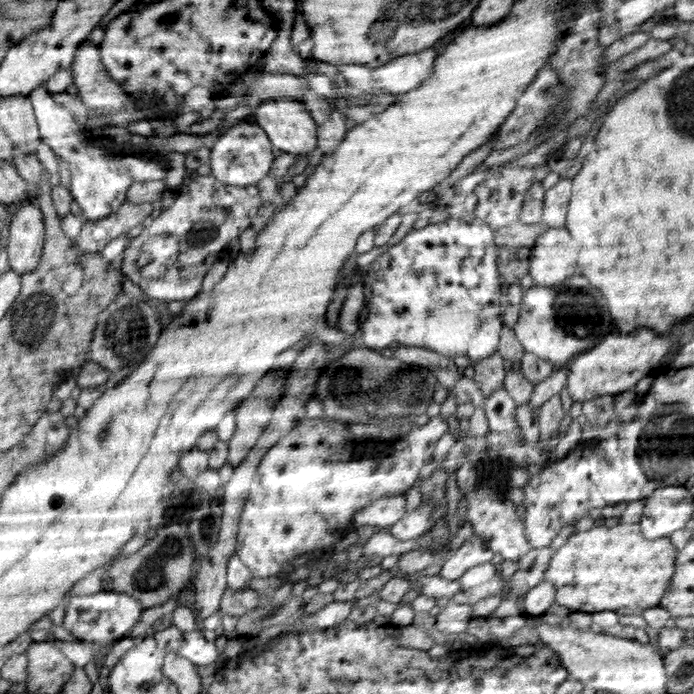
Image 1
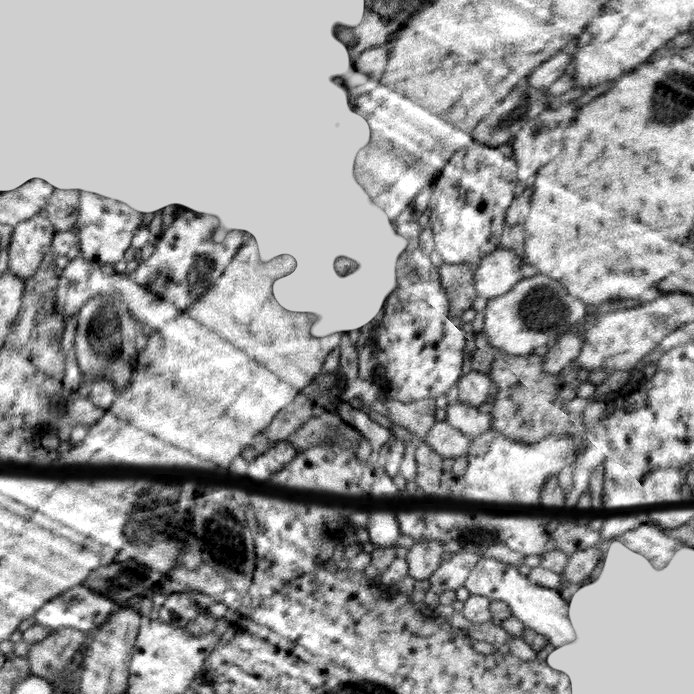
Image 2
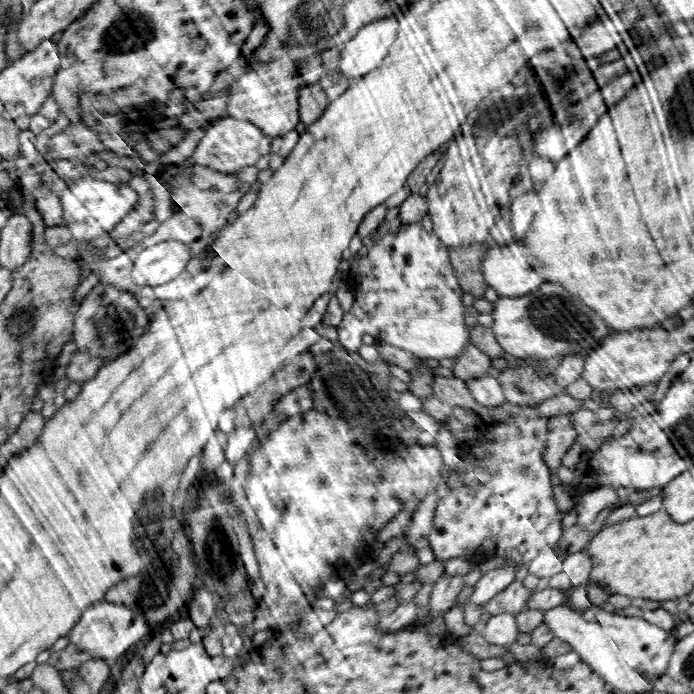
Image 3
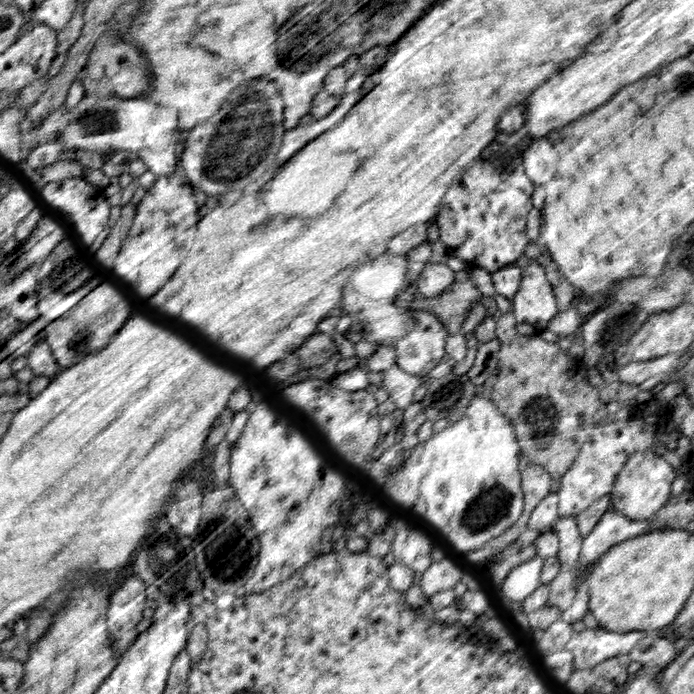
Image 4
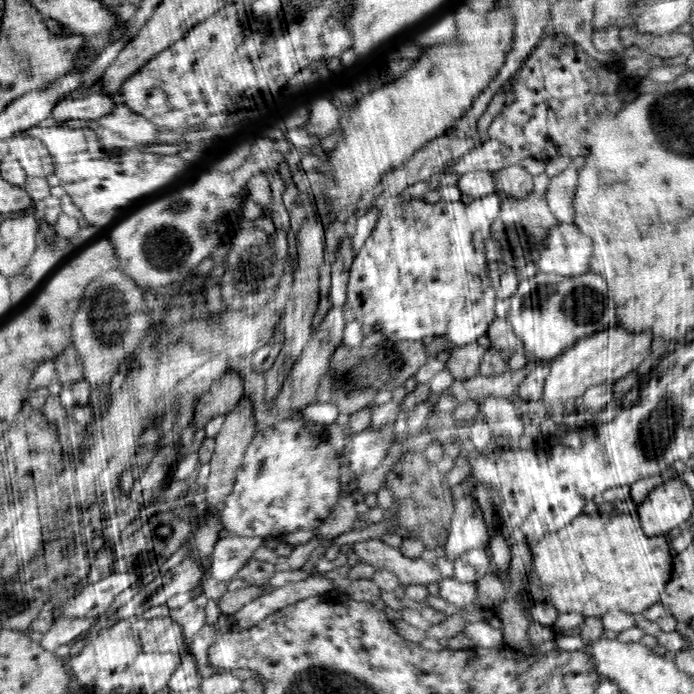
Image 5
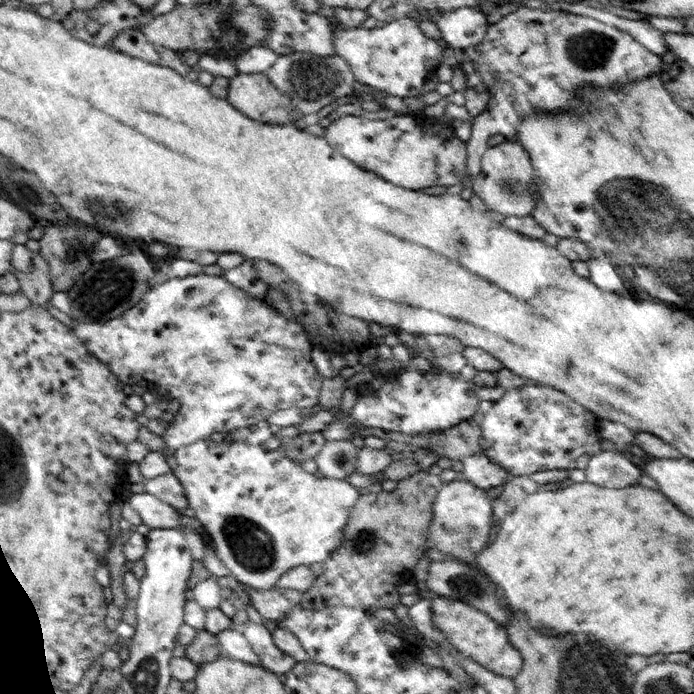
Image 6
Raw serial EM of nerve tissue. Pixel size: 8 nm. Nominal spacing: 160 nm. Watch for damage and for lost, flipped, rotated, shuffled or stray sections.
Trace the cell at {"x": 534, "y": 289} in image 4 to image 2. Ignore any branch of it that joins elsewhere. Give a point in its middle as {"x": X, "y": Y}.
{"x": 534, "y": 313}

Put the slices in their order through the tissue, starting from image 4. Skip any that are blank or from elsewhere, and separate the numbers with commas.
4, 6, 2, 3, 1, 5

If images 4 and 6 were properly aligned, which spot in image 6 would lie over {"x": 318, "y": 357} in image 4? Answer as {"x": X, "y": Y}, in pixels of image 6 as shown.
{"x": 351, "y": 335}

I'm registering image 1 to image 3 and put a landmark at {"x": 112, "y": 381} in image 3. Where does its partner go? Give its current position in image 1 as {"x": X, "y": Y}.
{"x": 119, "y": 383}

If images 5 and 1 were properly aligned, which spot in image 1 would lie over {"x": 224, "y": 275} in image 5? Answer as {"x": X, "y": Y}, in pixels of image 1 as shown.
{"x": 232, "y": 292}

